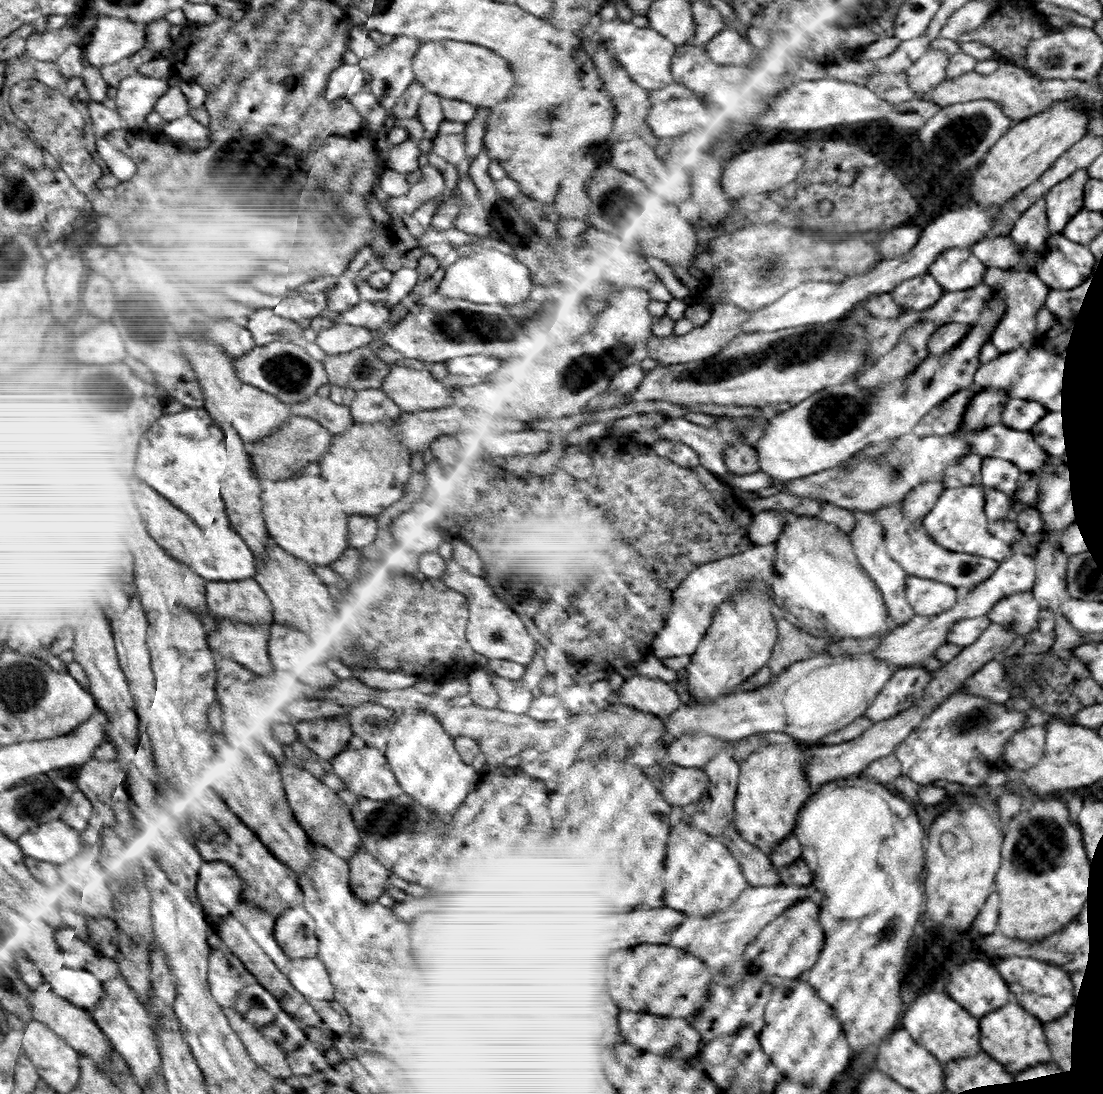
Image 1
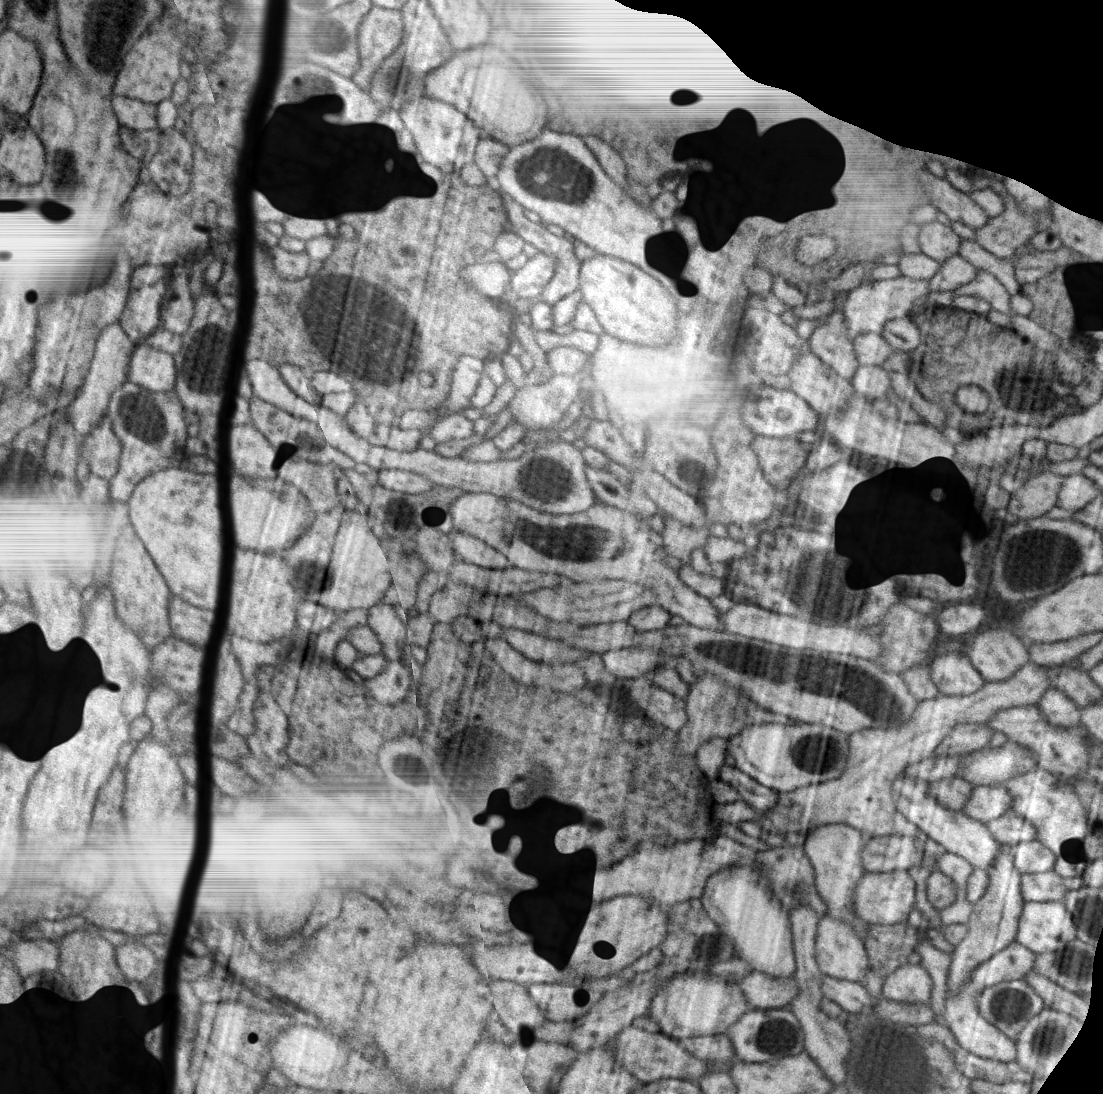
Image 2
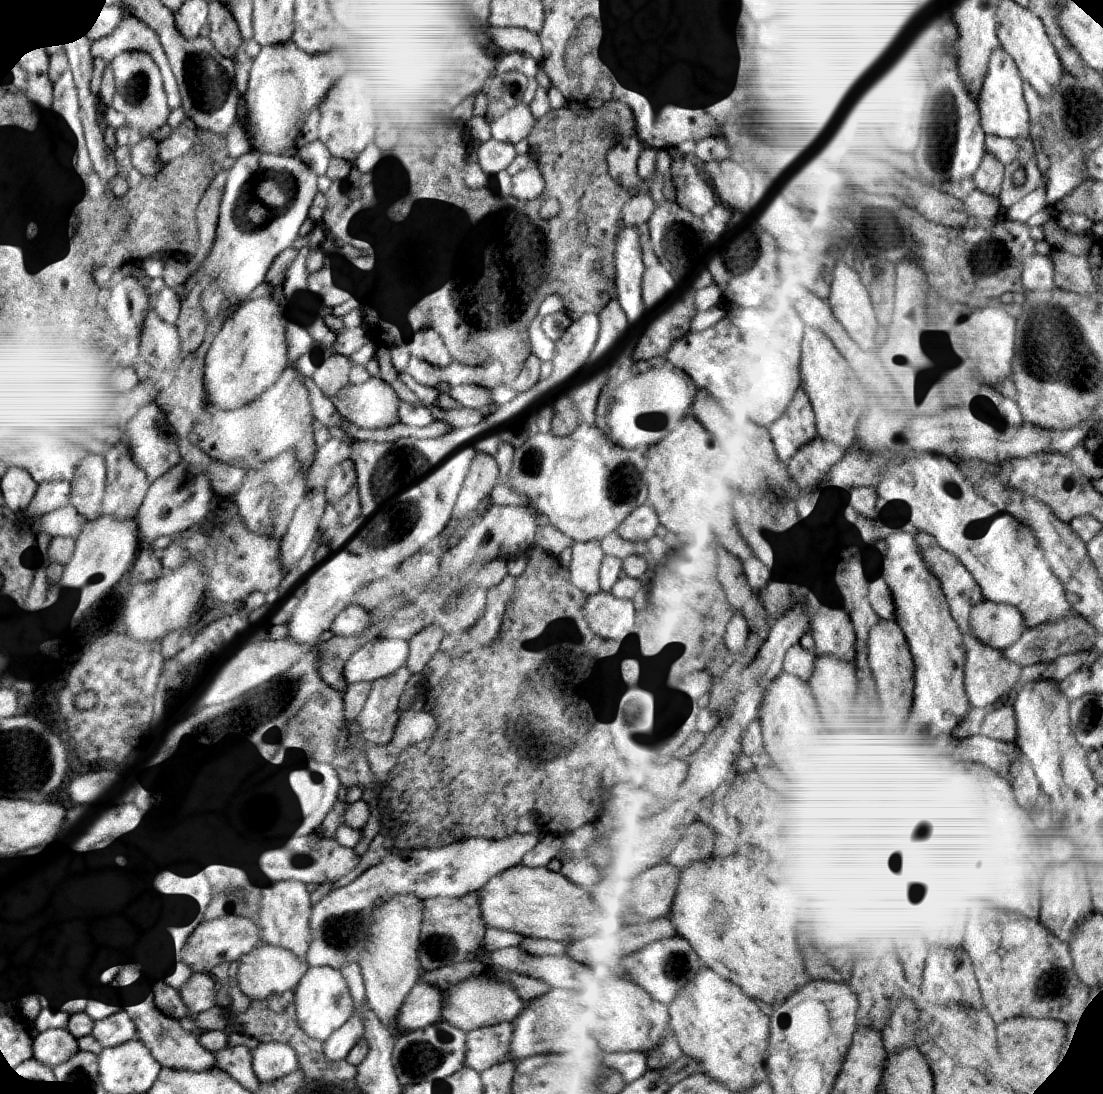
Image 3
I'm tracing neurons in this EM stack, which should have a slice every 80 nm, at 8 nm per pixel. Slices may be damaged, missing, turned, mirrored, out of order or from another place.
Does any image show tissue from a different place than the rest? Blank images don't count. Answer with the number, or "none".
none

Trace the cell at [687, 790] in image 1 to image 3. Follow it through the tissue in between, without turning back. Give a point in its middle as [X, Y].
[657, 889]

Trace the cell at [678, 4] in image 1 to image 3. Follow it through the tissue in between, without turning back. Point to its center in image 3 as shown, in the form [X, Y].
[87, 489]

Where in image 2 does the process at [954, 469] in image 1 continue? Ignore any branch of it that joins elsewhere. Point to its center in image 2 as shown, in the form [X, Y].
[860, 799]

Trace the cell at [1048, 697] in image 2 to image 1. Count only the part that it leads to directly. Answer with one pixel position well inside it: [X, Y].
[1026, 295]

